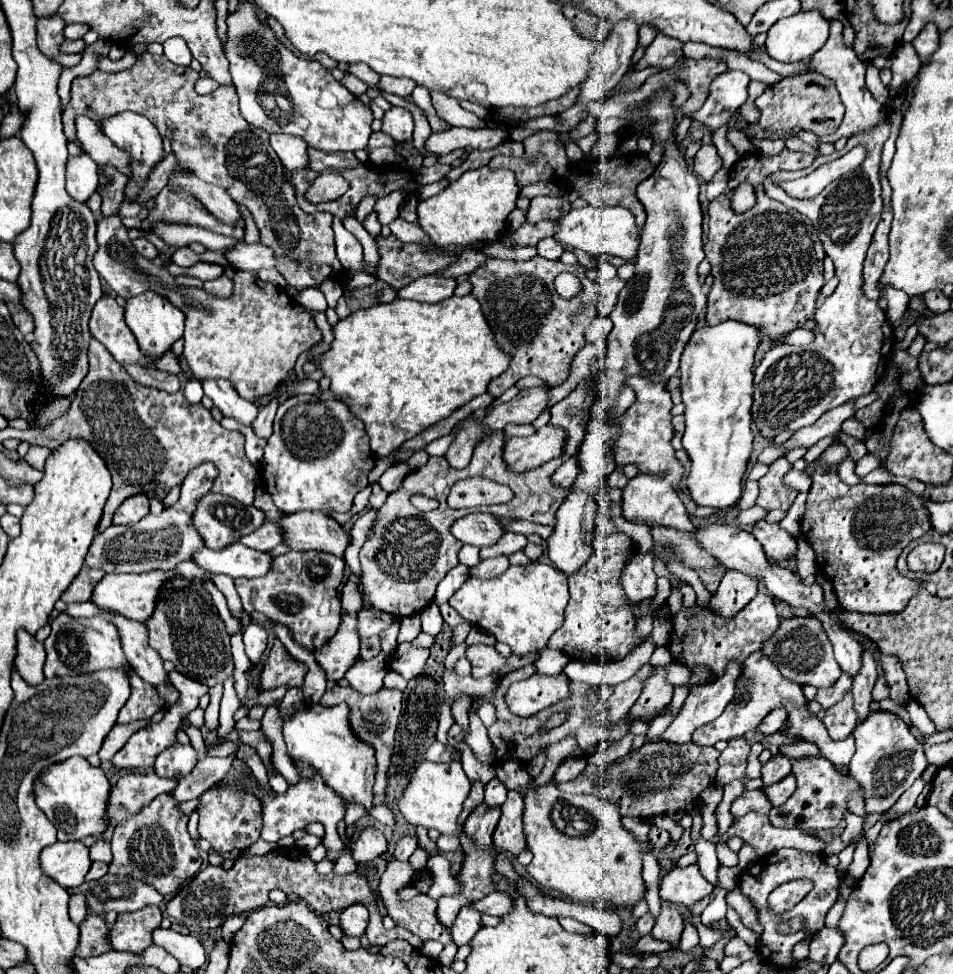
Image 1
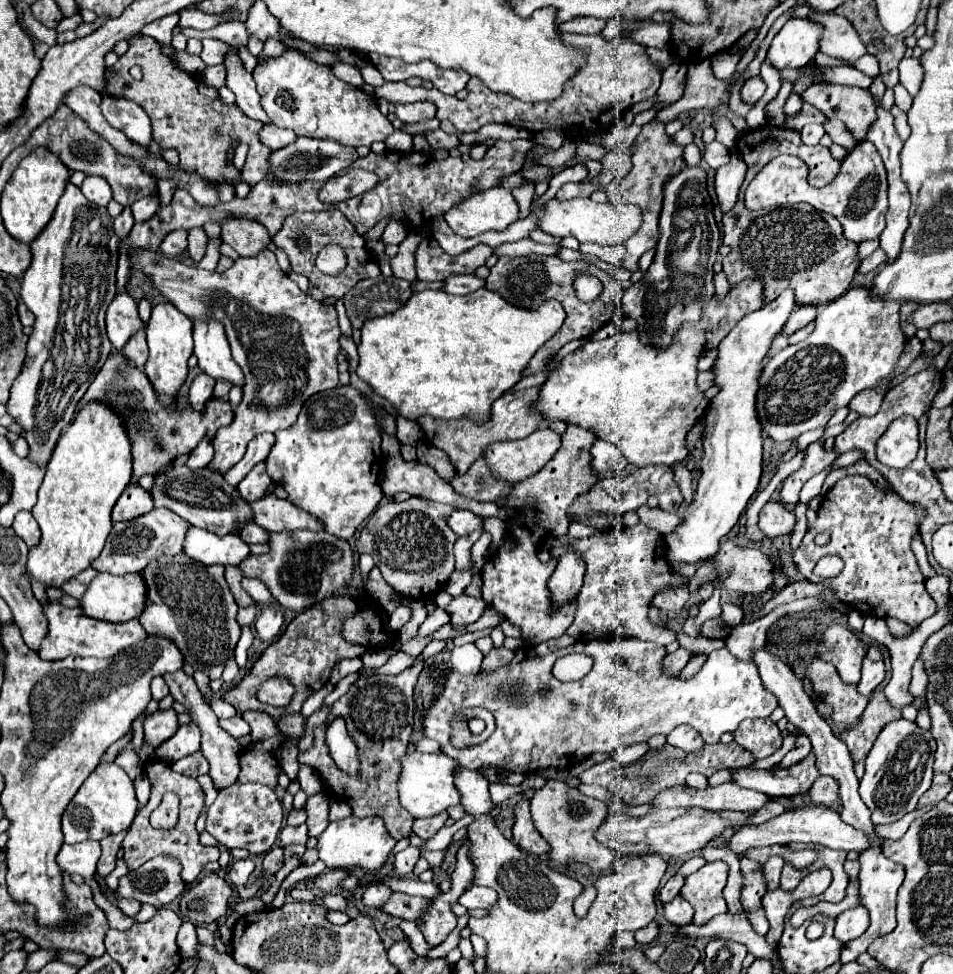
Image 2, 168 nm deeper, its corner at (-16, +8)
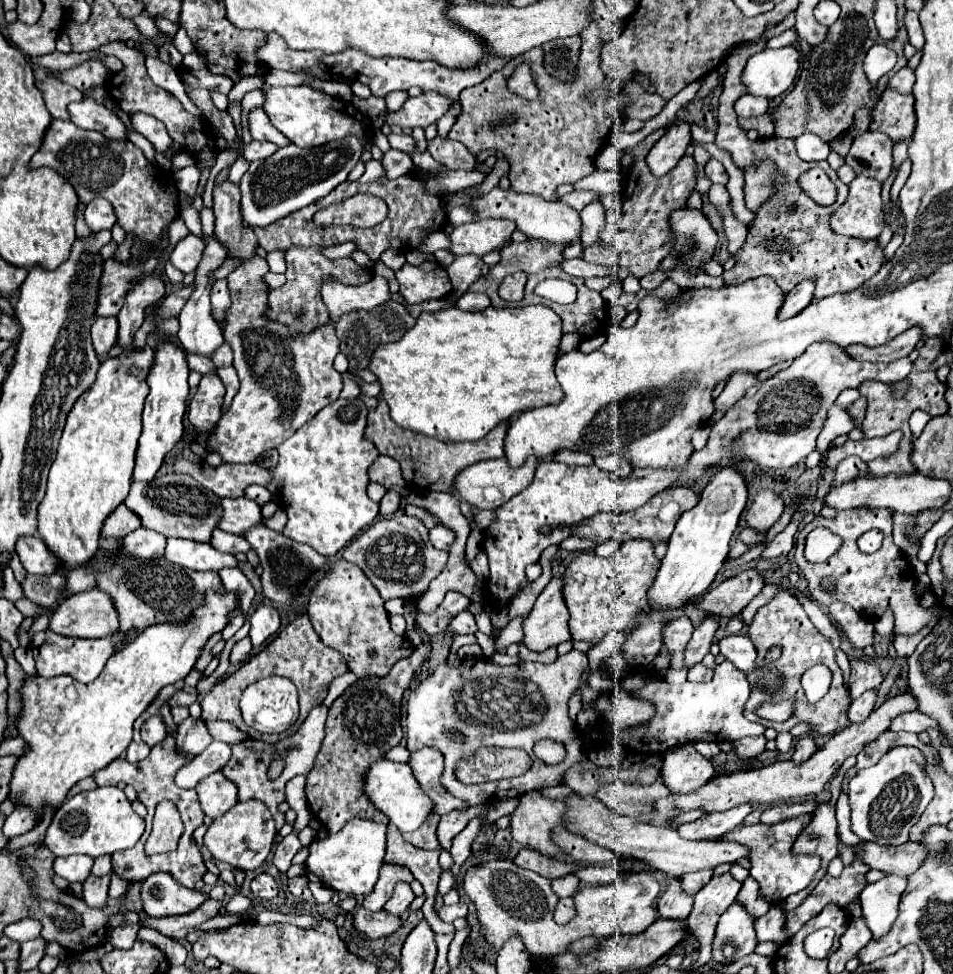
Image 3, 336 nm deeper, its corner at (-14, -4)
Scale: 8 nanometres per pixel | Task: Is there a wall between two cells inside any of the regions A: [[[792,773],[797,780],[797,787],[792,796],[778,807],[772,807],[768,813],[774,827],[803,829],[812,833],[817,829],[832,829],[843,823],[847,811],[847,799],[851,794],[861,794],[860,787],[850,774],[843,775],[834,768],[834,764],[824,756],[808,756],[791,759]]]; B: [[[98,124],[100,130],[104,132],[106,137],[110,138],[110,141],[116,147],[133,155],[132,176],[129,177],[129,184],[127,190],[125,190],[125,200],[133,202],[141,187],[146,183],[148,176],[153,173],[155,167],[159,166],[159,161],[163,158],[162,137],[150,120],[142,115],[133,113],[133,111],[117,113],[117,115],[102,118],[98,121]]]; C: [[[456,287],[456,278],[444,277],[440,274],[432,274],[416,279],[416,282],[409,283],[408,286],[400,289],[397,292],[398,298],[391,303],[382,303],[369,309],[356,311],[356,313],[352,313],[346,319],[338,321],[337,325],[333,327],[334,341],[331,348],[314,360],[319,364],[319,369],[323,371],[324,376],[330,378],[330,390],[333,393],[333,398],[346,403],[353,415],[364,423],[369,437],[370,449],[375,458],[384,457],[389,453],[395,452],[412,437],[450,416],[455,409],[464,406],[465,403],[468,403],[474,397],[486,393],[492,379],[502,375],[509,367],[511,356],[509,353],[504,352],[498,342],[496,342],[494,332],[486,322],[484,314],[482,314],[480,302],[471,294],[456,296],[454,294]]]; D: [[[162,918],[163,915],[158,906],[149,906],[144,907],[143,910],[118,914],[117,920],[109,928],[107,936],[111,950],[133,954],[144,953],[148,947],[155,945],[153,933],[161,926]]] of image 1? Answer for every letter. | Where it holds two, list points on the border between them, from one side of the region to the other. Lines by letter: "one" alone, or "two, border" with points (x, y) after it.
A: one
B: one
C: two, border (454, 295), (435, 302), (398, 298)
D: one

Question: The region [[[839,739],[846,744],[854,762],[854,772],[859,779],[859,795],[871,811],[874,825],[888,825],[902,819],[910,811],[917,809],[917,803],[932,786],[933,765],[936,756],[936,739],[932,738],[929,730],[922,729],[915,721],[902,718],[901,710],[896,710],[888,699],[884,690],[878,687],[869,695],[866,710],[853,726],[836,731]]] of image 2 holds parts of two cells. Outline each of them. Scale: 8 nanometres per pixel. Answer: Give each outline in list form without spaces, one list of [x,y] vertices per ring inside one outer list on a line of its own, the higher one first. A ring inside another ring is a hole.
[[[878,687],[869,695],[868,706],[859,721],[853,726],[836,731],[839,739],[846,744],[851,753],[855,764],[854,772],[859,781],[864,776],[866,755],[875,743],[880,730],[891,721],[900,718],[902,718],[901,710],[896,710],[896,707],[886,699],[884,690]]]
[[[895,719],[885,725],[865,758],[864,776],[859,781],[859,795],[871,811],[874,825],[888,825],[917,809],[917,803],[932,786],[936,739],[915,721]]]

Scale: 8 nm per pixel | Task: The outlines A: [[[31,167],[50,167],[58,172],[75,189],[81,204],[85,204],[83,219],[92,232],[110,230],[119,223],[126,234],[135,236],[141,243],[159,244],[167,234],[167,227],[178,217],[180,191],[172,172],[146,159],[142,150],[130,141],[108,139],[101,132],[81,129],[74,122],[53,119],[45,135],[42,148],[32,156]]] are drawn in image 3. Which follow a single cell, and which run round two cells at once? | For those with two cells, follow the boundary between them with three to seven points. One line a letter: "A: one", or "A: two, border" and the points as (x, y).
A: two, border (85, 204), (93, 198), (102, 196), (113, 207), (117, 222)

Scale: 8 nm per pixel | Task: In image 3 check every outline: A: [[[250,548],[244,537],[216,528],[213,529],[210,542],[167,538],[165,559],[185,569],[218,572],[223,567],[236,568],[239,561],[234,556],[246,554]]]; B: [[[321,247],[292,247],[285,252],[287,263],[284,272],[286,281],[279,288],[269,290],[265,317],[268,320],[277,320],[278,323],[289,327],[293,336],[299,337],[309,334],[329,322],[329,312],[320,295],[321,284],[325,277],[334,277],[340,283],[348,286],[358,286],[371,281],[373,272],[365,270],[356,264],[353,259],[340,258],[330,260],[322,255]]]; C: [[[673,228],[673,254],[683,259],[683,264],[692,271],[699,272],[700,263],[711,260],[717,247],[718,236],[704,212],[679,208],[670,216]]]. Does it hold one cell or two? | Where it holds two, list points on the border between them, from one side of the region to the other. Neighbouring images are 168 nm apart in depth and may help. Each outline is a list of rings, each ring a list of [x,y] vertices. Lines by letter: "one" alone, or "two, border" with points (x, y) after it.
A: two, border (208, 542), (221, 552), (234, 555)
B: one
C: one

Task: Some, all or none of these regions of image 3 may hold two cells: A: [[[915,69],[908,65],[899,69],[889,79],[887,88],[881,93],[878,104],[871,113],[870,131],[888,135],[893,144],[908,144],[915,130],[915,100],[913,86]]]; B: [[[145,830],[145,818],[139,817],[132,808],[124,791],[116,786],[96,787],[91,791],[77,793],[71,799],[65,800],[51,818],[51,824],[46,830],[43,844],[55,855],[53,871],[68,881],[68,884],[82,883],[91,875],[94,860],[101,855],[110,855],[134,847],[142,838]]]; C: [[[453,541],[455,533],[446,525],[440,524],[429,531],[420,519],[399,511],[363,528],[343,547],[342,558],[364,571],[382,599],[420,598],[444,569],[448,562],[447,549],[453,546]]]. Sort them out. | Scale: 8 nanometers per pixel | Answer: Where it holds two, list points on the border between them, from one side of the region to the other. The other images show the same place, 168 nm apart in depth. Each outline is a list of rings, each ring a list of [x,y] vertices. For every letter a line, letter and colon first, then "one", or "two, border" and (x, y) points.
A: two, border (887, 88), (893, 87), (900, 92), (912, 94)
B: two, border (55, 856), (80, 853), (95, 859)
C: two, border (429, 531), (429, 541), (436, 548), (446, 550)

